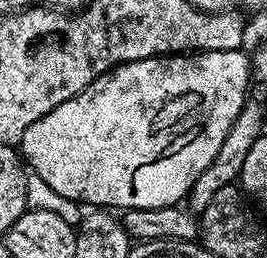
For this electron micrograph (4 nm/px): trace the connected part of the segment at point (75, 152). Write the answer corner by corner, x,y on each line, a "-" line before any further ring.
244,49
232,50
231,52
211,52
203,50
200,52
182,52
168,56
155,58
144,58
134,62
123,62
120,66
113,67
107,74
100,74
90,86
83,88
71,100
59,104
47,116
35,120
27,132
23,132
19,143
20,153
27,163
28,169
34,175
41,177
59,195
74,200
86,198
93,208
113,208
109,206
121,206
122,211
134,210
135,208
163,208
164,206
178,205
188,195
189,189
199,180
199,176
215,160
215,152
227,140
227,132
231,132
231,124
239,116
241,109
245,107
249,94
249,82
251,83
251,58

